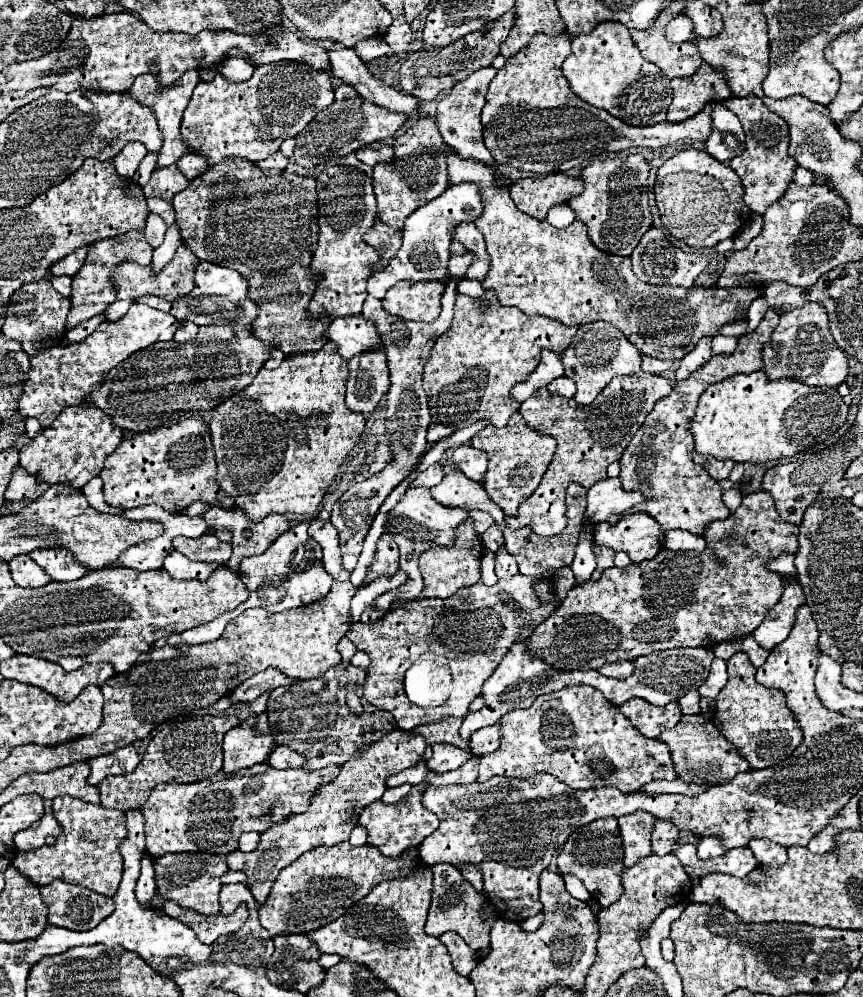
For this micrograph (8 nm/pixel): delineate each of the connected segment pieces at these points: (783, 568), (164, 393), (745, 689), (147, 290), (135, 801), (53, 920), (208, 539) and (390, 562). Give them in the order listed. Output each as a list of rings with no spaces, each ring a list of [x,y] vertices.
[[[784,553],[772,561],[768,561],[768,571],[780,575],[784,581],[796,577],[796,567],[794,567],[794,555],[792,553]]]
[[[208,325],[200,327],[192,343],[154,343],[118,367],[114,367],[106,381],[88,397],[90,405],[108,413],[114,423],[128,431],[148,431],[168,425],[194,411],[206,411],[224,403],[244,387],[264,367],[270,347],[252,335],[246,325]]]
[[[736,653],[728,661],[728,683],[716,697],[716,721],[718,731],[736,747],[752,769],[766,769],[792,755],[802,741],[802,731],[792,711],[786,707],[784,693],[780,689],[762,687],[754,675],[756,667],[750,663],[748,655]]]
[[[184,245],[178,247],[172,261],[166,263],[160,271],[154,271],[150,265],[142,267],[136,263],[120,263],[120,267],[116,267],[116,271],[112,273],[112,285],[116,287],[116,301],[104,311],[106,319],[118,321],[140,295],[156,295],[166,301],[178,301],[182,297],[188,297],[188,293],[194,287],[194,271],[196,271],[198,263],[200,263],[200,259],[196,259],[196,255],[192,255],[192,251],[188,251],[188,247],[184,247]]]
[[[192,715],[186,719],[178,719],[166,725],[158,735],[148,743],[148,749],[138,763],[134,773],[116,775],[112,779],[104,779],[98,785],[100,791],[100,805],[106,809],[120,809],[130,811],[138,809],[148,801],[152,787],[158,783],[166,783],[176,779],[180,783],[192,783],[204,777],[210,777],[222,769],[222,739],[224,733],[236,727],[240,721],[234,715]]]
[[[64,881],[40,887],[48,905],[48,923],[74,931],[88,931],[114,911],[114,901],[106,895]]]
[[[202,535],[198,539],[188,537],[176,537],[172,539],[172,549],[180,551],[188,559],[204,561],[204,563],[222,563],[226,565],[232,553],[230,543],[222,543],[214,535]]]
[[[384,533],[378,543],[376,543],[376,555],[374,555],[374,561],[370,563],[368,567],[368,575],[366,579],[362,581],[360,587],[372,583],[374,579],[378,577],[392,577],[396,571],[398,571],[398,547],[392,539],[392,535]]]

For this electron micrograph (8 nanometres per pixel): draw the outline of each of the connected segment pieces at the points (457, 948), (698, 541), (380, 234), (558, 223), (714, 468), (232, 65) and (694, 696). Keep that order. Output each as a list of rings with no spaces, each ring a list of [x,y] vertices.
[[[452,931],[440,935],[440,941],[446,945],[446,949],[448,949],[450,957],[452,957],[454,969],[456,969],[462,977],[468,977],[468,975],[472,973],[472,969],[476,967],[474,951],[460,939],[460,935],[454,935]]]
[[[668,531],[666,533],[666,549],[670,551],[706,551],[706,541],[702,537],[696,537],[688,531]]]
[[[378,217],[374,219],[374,225],[368,233],[364,233],[364,241],[366,245],[370,245],[372,249],[380,251],[380,259],[372,265],[372,271],[384,271],[384,267],[388,267],[388,263],[394,259],[396,251],[400,249],[402,243],[402,231],[394,229],[386,223],[382,223]]]
[[[566,203],[556,205],[556,207],[550,209],[546,221],[548,221],[552,227],[560,227],[560,229],[562,229],[562,227],[568,227],[568,225],[574,221],[574,211],[572,211]]]
[[[694,453],[692,459],[694,459],[698,465],[702,465],[702,467],[708,471],[708,475],[710,475],[712,479],[716,479],[716,481],[728,479],[728,475],[730,475],[730,471],[732,471],[732,467],[734,467],[730,461],[716,461],[714,457],[710,457],[710,455],[700,455],[700,453]]]
[[[228,59],[220,67],[220,75],[224,75],[224,79],[228,79],[232,83],[248,81],[252,77],[252,73],[254,73],[254,67],[248,65],[248,61],[244,61],[244,59]]]
[[[690,691],[682,699],[678,699],[678,705],[680,705],[682,715],[698,715],[700,713],[698,701],[700,701],[700,693],[698,691]]]

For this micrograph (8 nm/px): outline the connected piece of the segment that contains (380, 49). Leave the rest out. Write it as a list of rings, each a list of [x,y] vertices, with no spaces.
[[[368,39],[368,41],[360,41],[358,43],[358,57],[364,61],[364,63],[370,63],[372,59],[378,59],[378,57],[384,57],[388,55],[388,43],[384,39]]]

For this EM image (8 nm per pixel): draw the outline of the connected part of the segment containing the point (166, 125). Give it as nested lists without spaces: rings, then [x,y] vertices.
[[[192,69],[184,73],[177,81],[164,87],[158,83],[158,79],[154,75],[140,75],[132,87],[130,87],[130,95],[140,101],[142,105],[148,105],[154,113],[156,113],[156,119],[158,119],[158,125],[160,125],[160,131],[164,135],[164,145],[162,149],[158,151],[158,167],[168,167],[168,165],[174,165],[182,155],[188,153],[188,147],[184,147],[184,139],[180,139],[180,123],[182,123],[182,113],[192,97],[194,87],[200,81],[199,72],[197,69]]]

